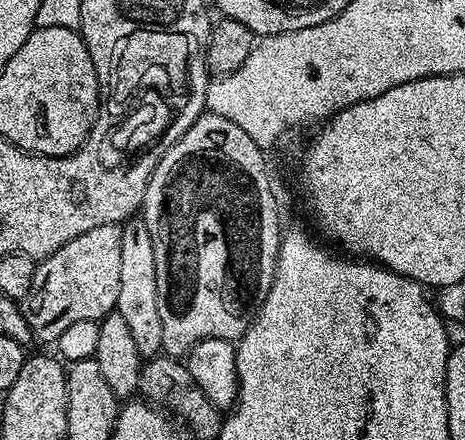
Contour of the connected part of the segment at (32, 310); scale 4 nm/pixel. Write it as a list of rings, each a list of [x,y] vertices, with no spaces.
[[[100,226],[91,228],[91,232],[83,232],[83,236],[75,236],[63,248],[59,248],[51,256],[40,259],[35,268],[35,280],[31,280],[31,292],[20,303],[21,315],[27,320],[34,339],[39,343],[56,343],[57,337],[71,324],[79,324],[79,320],[97,322],[117,309],[119,300],[119,240],[121,226]]]

